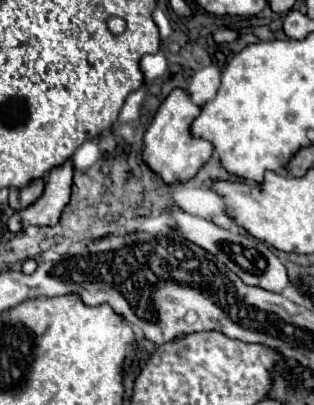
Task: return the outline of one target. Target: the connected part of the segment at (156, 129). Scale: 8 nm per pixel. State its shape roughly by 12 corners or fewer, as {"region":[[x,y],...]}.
{"region":[[183,90],[159,106],[141,158],[165,184],[195,178],[213,154],[189,126]]}

